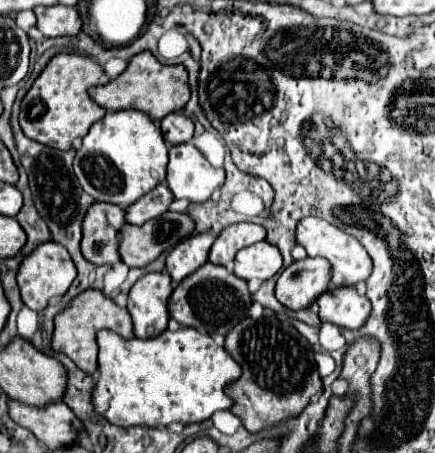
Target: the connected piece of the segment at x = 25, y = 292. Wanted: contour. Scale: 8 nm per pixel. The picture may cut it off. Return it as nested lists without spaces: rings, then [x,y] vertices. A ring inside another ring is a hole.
[[[52,240],[40,242],[30,254],[26,254],[20,268],[18,268],[18,276],[16,276],[20,294],[22,294],[22,302],[36,312],[46,308],[46,304],[52,298],[62,296],[70,288],[74,278],[76,278],[76,266],[74,266],[68,250]]]

